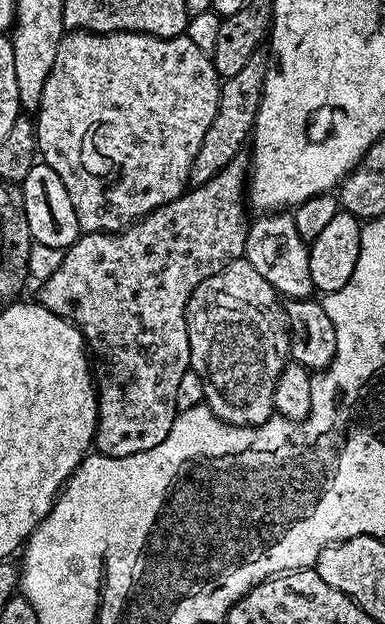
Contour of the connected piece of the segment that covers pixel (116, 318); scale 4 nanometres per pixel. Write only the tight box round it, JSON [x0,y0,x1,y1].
[39,159,250,457]

